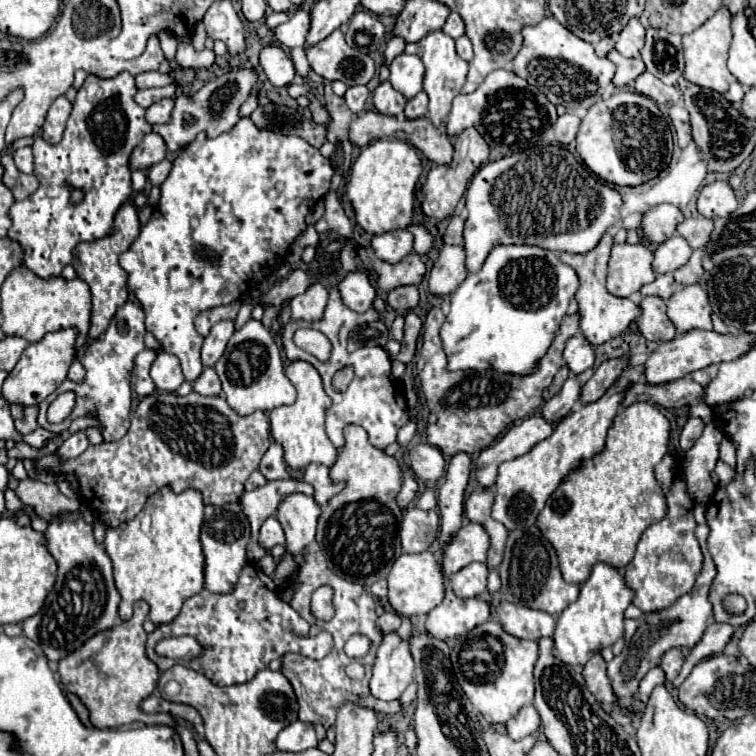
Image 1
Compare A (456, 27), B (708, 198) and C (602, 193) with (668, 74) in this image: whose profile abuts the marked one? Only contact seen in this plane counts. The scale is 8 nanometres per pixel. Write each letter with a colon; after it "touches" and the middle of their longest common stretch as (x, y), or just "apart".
A: apart
B: apart
C: apart

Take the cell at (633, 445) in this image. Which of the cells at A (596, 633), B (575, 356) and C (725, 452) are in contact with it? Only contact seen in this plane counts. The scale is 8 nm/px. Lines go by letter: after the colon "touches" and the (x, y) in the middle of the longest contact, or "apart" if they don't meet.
A: touches (602, 562)
B: apart
C: apart

